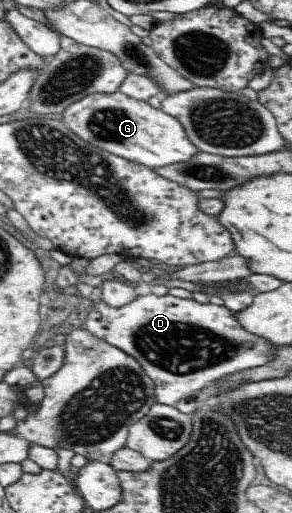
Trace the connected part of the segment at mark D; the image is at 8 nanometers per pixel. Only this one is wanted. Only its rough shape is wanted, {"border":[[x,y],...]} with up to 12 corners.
{"border":[[143,290],[82,327],[132,356],[157,402],[268,363],[224,305]]}

